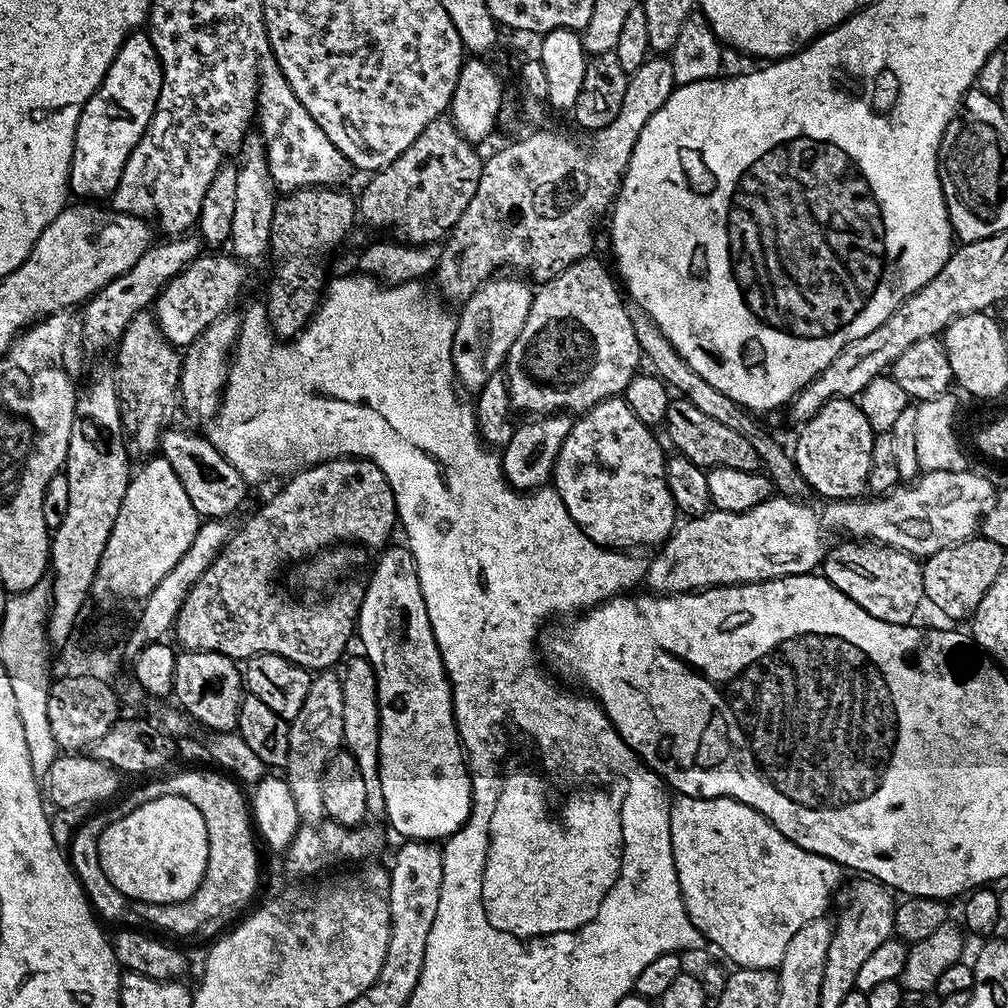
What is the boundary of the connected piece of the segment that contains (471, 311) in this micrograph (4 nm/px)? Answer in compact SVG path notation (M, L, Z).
M500 274L485 280L469 300L463 301L461 308L464 309L456 316L456 333L452 339L456 379L463 387L465 384L473 390L482 389L492 376L503 369L510 346L514 346L514 338L518 338L518 334L522 334L522 326L526 326L533 295L533 285L527 279Z

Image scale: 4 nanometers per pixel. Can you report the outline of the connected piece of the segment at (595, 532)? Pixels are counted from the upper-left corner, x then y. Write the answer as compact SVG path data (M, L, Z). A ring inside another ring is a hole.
M613 398L598 402L587 414L581 415L573 423L566 442L562 442L551 483L562 502L566 502L570 518L578 522L595 544L617 550L648 550L644 548L663 544L677 527L676 503L664 477L666 452L660 449L652 434L653 429L635 417L623 398Z

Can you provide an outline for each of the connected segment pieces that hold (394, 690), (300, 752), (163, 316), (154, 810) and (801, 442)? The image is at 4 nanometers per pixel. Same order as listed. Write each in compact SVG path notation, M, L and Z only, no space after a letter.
M388 546L379 553L380 556L376 560L376 565L372 568L372 577L369 578L368 584L364 588L364 597L362 598L362 606L360 607L360 613L356 619L356 632L358 633L358 644L364 647L363 655L366 659L372 663L372 669L376 671L376 701L380 706L380 793L384 799L384 811L383 815L388 816L388 824L393 828L394 831L400 835L400 838L404 840L426 840L429 842L444 842L447 841L448 837L454 835L456 832L460 831L468 822L468 815L472 813L472 774L470 771L470 765L466 759L466 749L460 739L460 731L456 728L456 710L452 700L452 681L448 678L448 672L444 668L444 659L442 654L438 650L438 642L434 638L434 630L430 626L430 614L426 614L426 598L422 598L422 586L418 582L418 570L416 569L416 563L412 557L411 552L408 551L407 547L400 546L400 548L392 548L393 546Z
M324 670L313 679L302 710L288 725L290 754L283 771L290 786L290 794L294 794L294 806L298 806L298 814L304 824L317 825L325 819L322 800L324 771L344 744L344 681L334 673Z
M207 254L197 256L194 262L190 262L161 290L160 295L154 301L156 327L169 344L180 350L187 349L189 344L194 343L219 316L229 315L235 309L232 307L235 306L236 299L239 298L240 291L244 288L244 272L240 269L243 268L241 261L228 254L225 256L220 256L224 254L208 255L212 256L207 256Z
M177 796L154 798L154 802L146 802L142 806L128 810L121 820L113 819L100 835L98 842L98 858L106 878L129 901L149 906L164 904L176 906L181 900L189 900L203 881L207 870L208 835L206 822L191 802Z
M851 399L826 402L818 410L818 414L814 414L814 418L807 420L801 428L804 429L801 430L800 437L796 440L794 459L809 489L813 493L816 491L818 495L825 496L828 502L847 502L863 497L868 487L874 433L859 403Z

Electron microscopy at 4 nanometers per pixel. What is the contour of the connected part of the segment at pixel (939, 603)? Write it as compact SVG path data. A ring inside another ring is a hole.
M977 534L971 540L963 540L954 546L946 546L946 550L938 550L938 554L927 557L923 561L924 594L927 603L932 603L944 616L952 620L967 621L976 611L978 602L994 586L994 578L1006 567L1006 550L996 542L988 541L983 534Z

